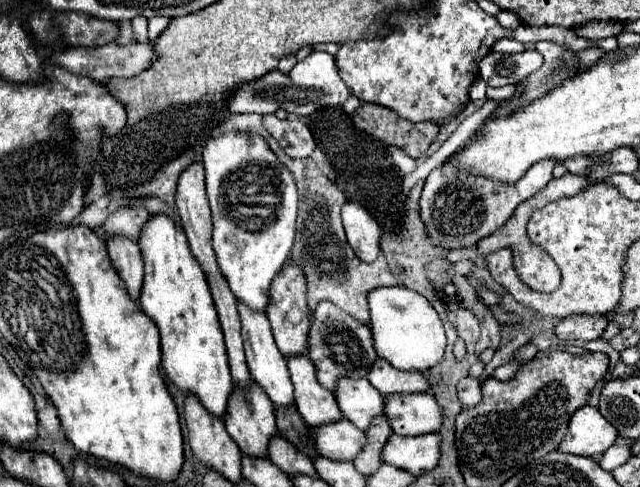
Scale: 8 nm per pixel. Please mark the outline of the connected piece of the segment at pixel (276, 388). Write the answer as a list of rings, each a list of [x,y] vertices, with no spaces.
[[[239,304],[239,314],[241,314],[241,324],[243,324],[243,342],[245,342],[245,356],[247,356],[247,366],[251,372],[251,378],[261,386],[261,390],[269,396],[269,400],[275,406],[287,408],[295,404],[295,390],[289,378],[287,370],[287,360],[283,360],[279,348],[273,342],[273,334],[269,328],[267,316],[251,316],[243,304]]]

